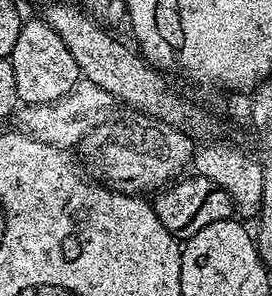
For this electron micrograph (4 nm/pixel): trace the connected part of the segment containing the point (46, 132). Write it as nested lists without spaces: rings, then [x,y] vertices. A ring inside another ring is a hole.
[[[80,79],[61,99],[53,103],[41,103],[40,105],[23,105],[18,110],[19,121],[24,130],[32,137],[41,139],[43,143],[49,143],[53,147],[74,150],[86,139],[99,125],[106,125],[112,120],[111,113],[117,108],[117,102],[109,91],[97,87],[97,83],[89,83],[86,79]]]

